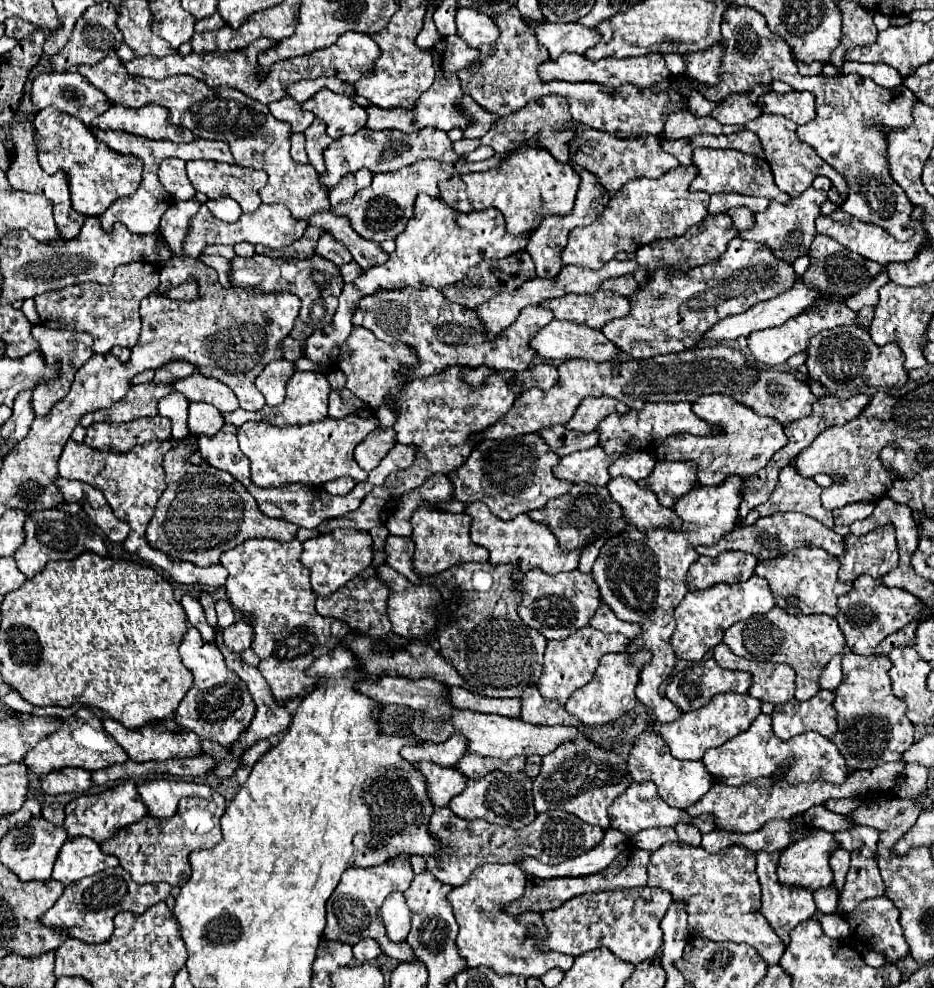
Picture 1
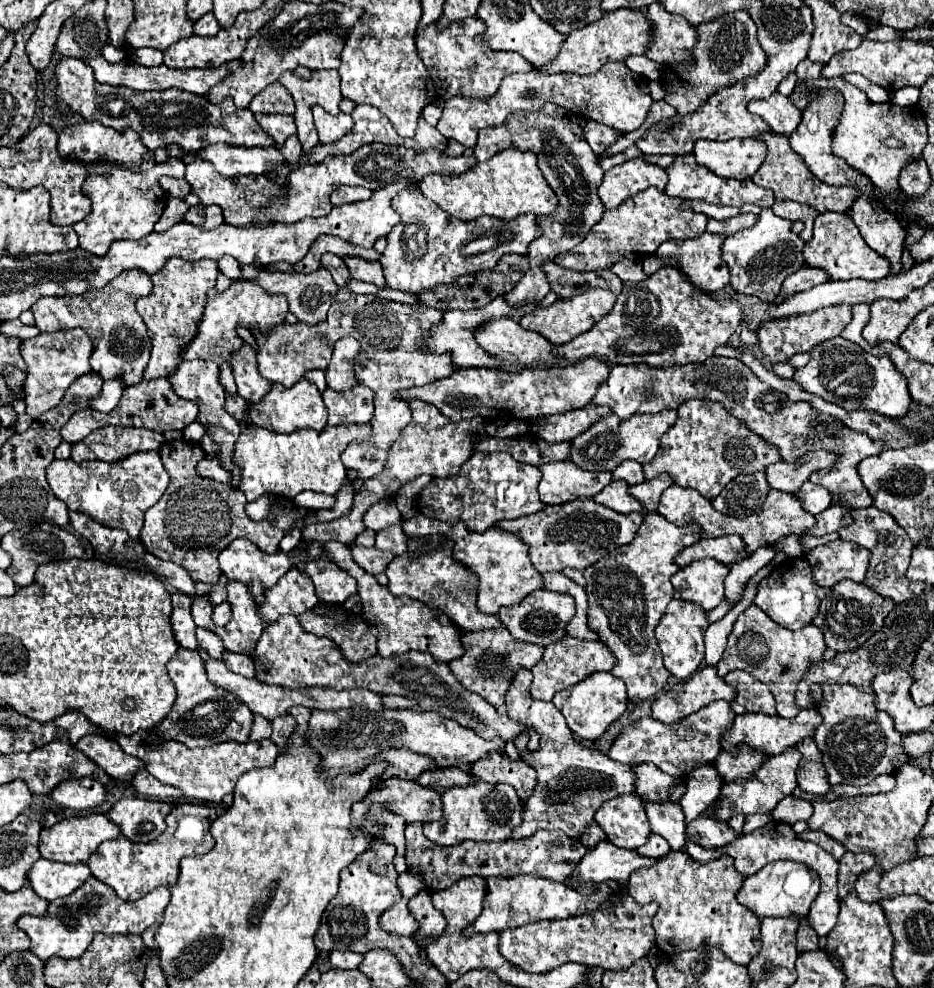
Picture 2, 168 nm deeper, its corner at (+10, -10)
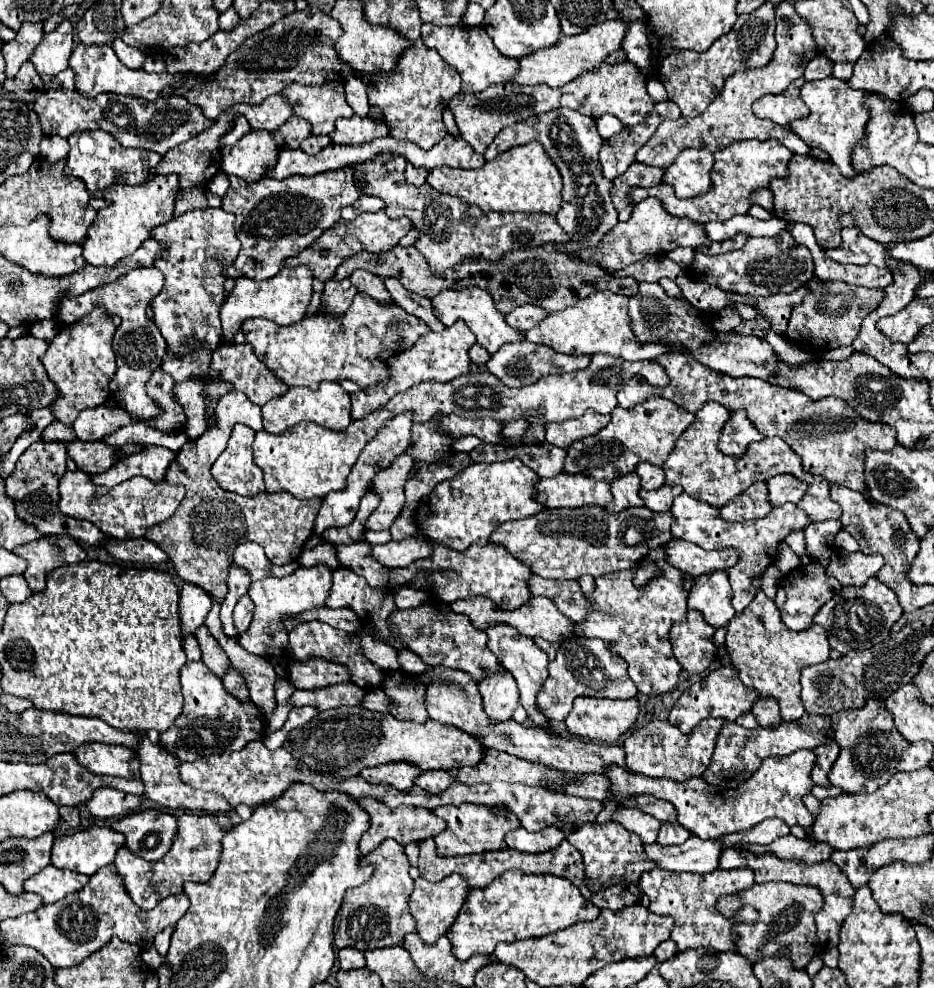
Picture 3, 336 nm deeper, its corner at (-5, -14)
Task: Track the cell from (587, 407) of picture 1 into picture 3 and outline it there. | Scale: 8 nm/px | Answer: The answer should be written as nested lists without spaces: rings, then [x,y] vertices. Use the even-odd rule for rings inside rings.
[[[588,410],[580,418],[546,424],[546,440],[558,448],[568,448],[572,442],[600,432],[608,422],[610,422],[610,416]]]

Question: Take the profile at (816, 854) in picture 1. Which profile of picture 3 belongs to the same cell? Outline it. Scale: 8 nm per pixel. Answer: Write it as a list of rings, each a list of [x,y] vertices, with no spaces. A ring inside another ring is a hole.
[[[766,882],[766,884],[754,884],[746,892],[720,898],[718,908],[726,916],[734,914],[744,904],[750,904],[760,912],[760,918],[752,928],[744,928],[744,924],[736,926],[738,952],[746,956],[750,964],[762,960],[764,956],[776,954],[778,950],[788,946],[794,966],[806,968],[810,958],[822,950],[816,936],[816,924],[814,924],[814,916],[820,912],[820,906],[824,906],[822,900],[824,898],[820,898],[820,890],[812,886],[792,886],[788,882]]]

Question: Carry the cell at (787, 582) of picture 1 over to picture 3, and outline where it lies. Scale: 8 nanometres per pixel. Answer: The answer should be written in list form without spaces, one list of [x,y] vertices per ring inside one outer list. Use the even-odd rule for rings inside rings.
[[[810,562],[806,566],[798,566],[792,574],[784,576],[778,586],[778,594],[774,598],[774,604],[778,606],[782,614],[782,622],[792,630],[808,630],[814,624],[814,616],[820,612],[820,608],[838,592],[842,590],[840,582],[836,578],[828,578],[824,574],[824,568],[816,562]]]

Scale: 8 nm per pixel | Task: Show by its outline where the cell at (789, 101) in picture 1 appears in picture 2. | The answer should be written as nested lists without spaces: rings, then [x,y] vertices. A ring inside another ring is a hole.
[[[773,92],[767,100],[751,100],[747,104],[751,114],[761,116],[777,134],[789,136],[801,122],[801,112],[789,102],[787,96]]]

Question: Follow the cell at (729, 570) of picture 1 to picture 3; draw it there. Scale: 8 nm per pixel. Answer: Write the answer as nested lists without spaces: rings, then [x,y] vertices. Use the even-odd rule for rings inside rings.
[[[716,570],[716,574],[702,574],[702,578],[694,578],[688,596],[688,608],[700,610],[706,622],[714,628],[726,626],[728,620],[736,614],[732,606],[728,574],[724,570]]]

